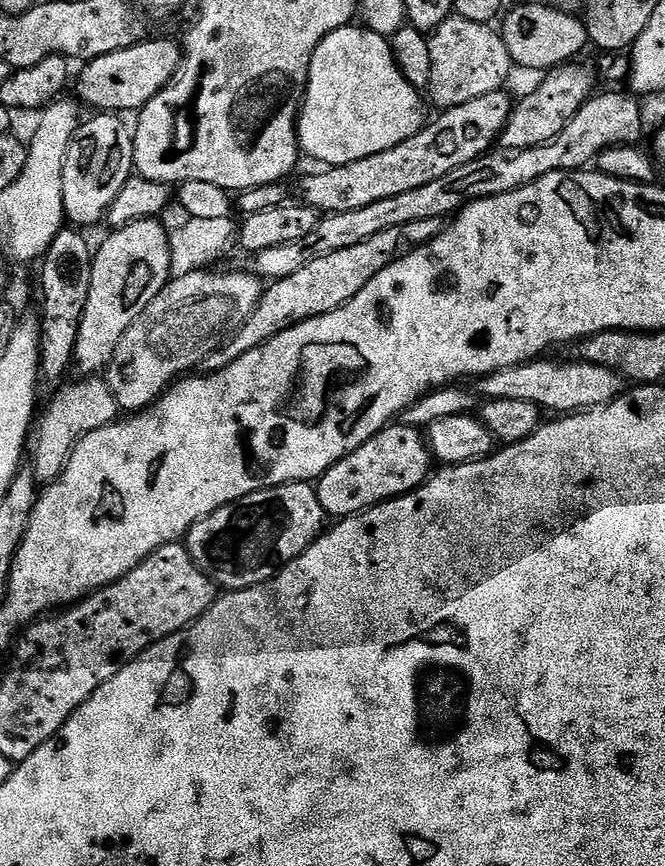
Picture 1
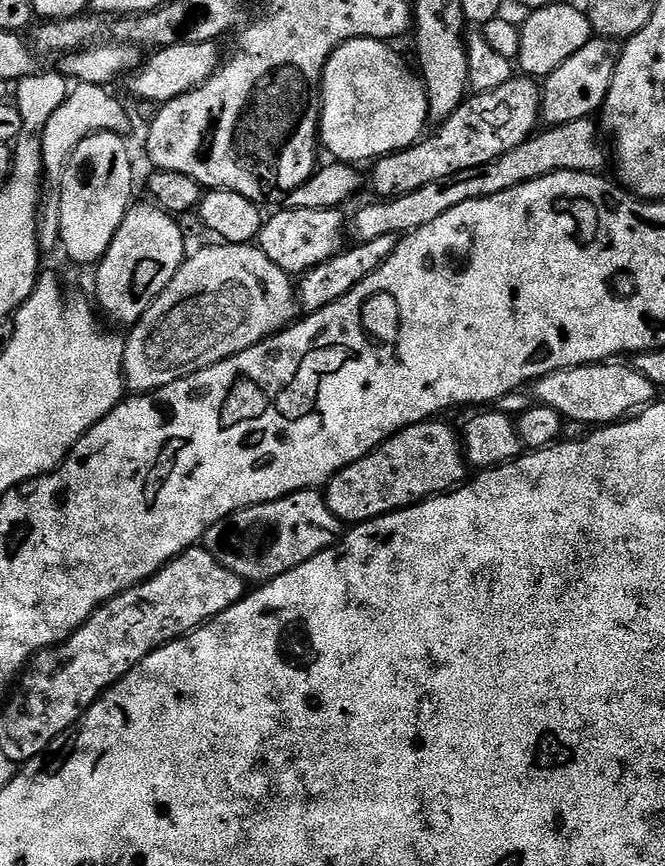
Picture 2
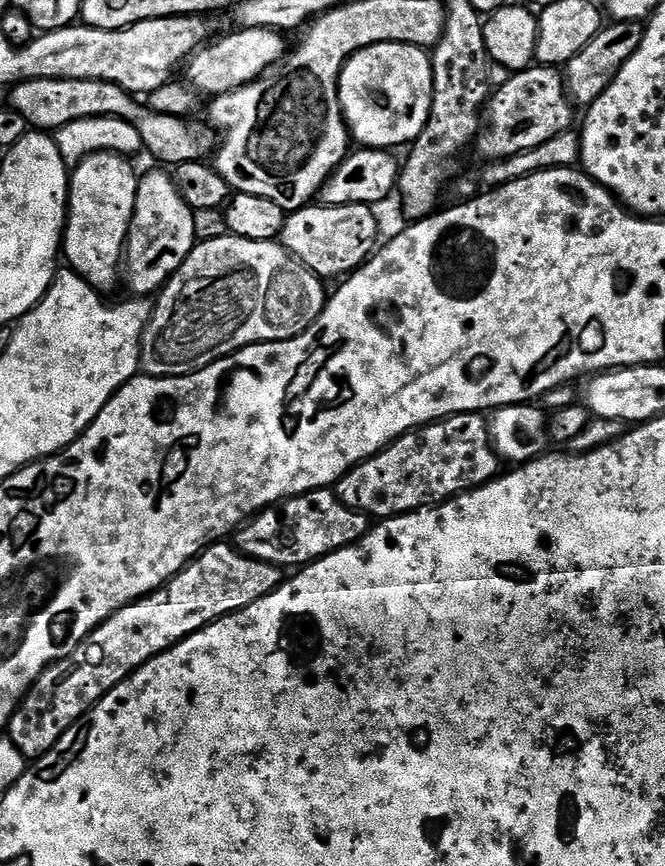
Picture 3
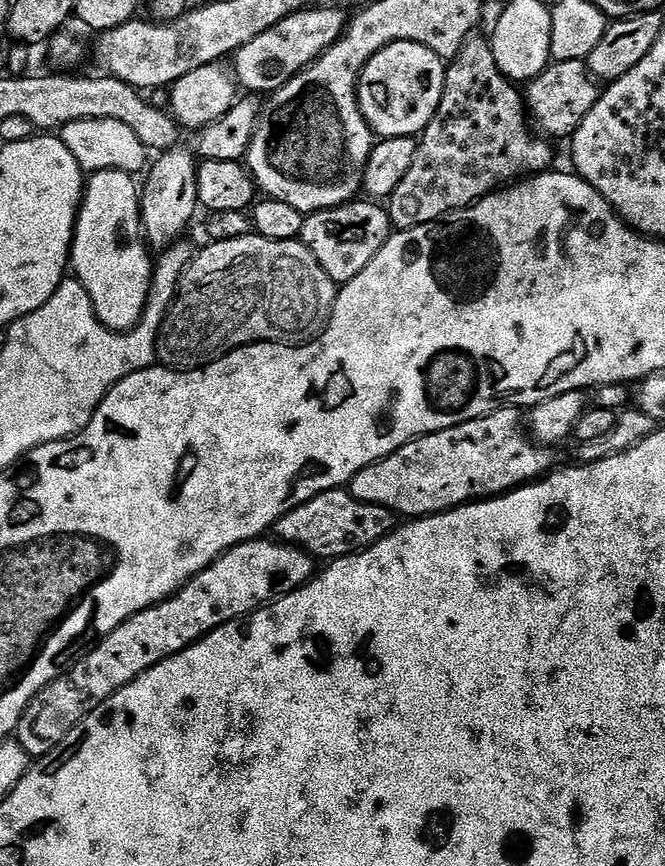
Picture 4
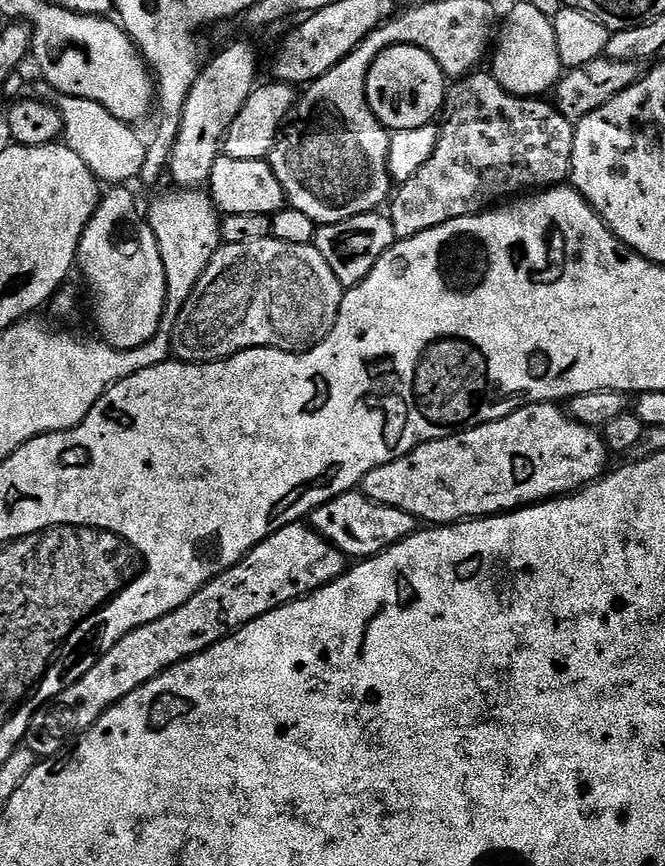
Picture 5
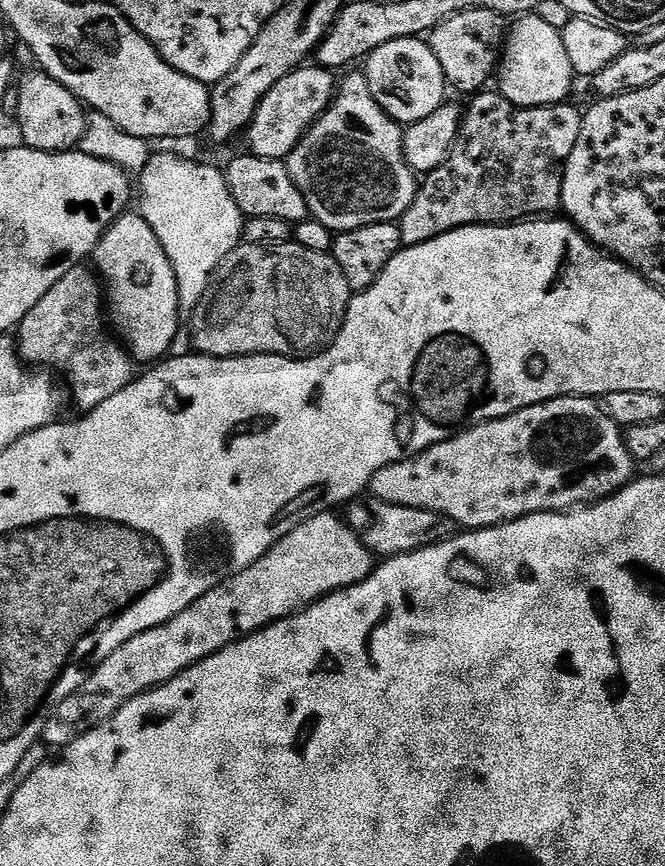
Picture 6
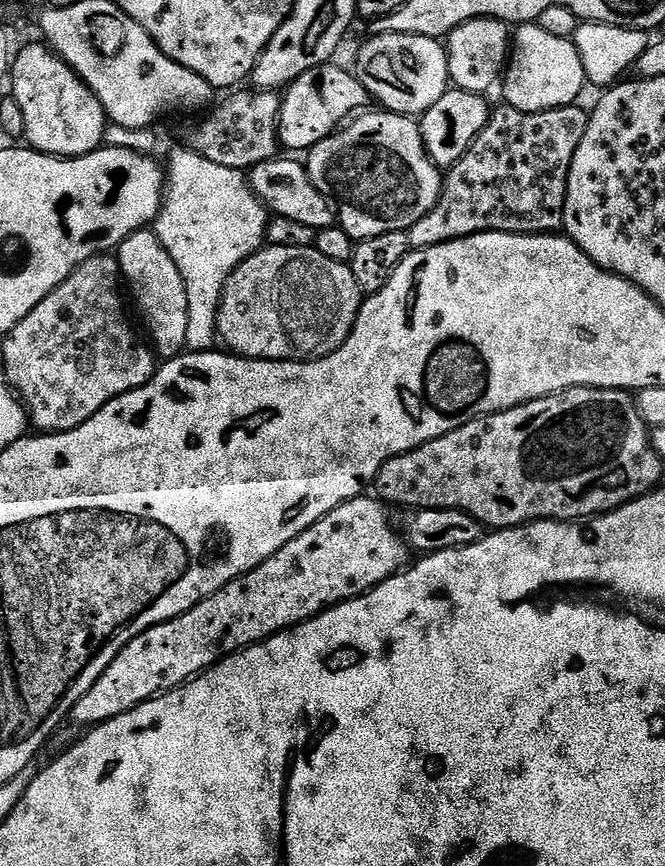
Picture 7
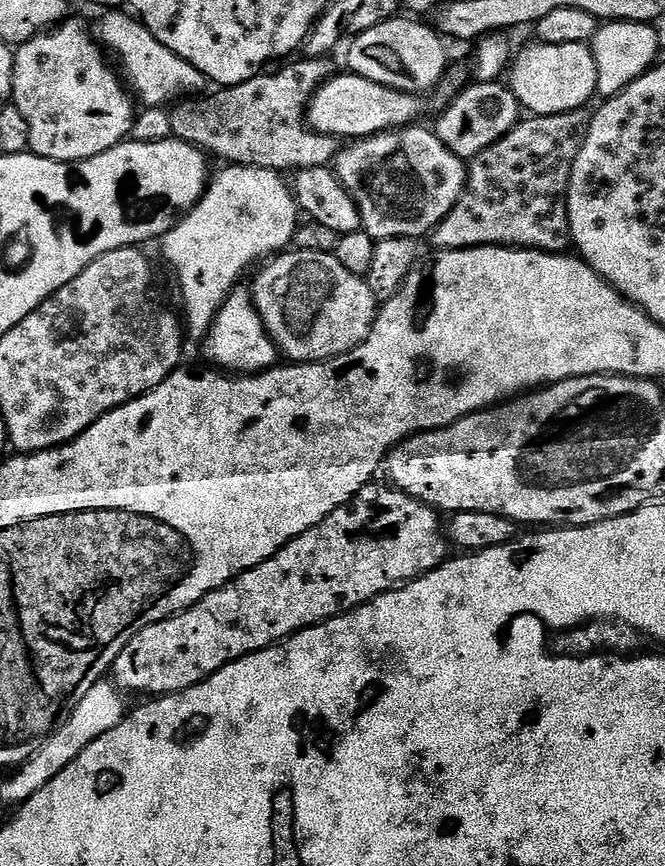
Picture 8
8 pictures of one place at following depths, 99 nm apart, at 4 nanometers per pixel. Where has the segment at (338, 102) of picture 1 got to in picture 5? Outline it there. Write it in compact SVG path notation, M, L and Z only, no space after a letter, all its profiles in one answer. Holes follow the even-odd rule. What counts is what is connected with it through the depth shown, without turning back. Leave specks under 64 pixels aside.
M396 44L387 48L378 54L368 71L366 94L370 110L392 132L414 130L414 126L433 123L444 106L446 83L443 70L441 61L414 44Z

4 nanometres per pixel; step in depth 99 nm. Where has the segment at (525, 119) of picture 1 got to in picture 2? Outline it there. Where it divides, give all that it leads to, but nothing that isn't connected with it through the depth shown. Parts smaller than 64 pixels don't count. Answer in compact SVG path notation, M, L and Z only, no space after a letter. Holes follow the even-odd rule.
M594 38L589 44L582 46L578 54L566 58L566 62L562 62L562 66L558 66L558 70L551 72L543 81L543 123L555 126L595 117L603 109L610 94L610 86L614 82L616 64L620 60L621 51L621 45L615 40Z

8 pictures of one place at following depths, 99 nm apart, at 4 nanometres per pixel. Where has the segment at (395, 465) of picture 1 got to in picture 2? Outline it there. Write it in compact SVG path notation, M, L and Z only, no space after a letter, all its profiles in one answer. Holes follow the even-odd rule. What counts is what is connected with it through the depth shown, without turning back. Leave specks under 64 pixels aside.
M425 422L423 424L411 424L403 428L384 443L379 444L374 451L366 454L358 462L346 466L338 472L326 485L326 499L334 514L348 526L364 523L365 520L373 520L379 516L385 516L391 512L398 512L402 508L408 508L412 504L420 504L423 500L429 500L431 496L439 496L451 492L453 488L460 487L469 479L470 461L466 455L462 443L462 436L448 424L436 424L440 422Z

